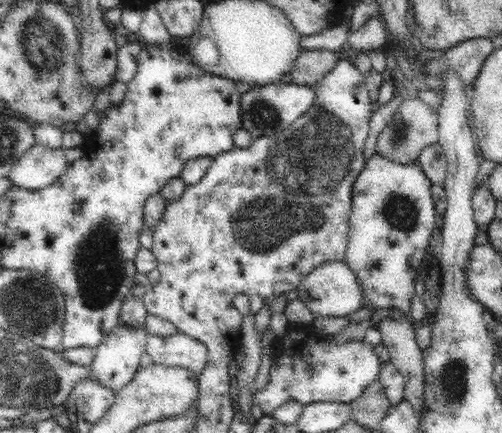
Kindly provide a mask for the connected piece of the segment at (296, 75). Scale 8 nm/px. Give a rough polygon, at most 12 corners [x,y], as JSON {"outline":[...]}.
{"outline":[[302,50],[292,82],[313,87],[333,71],[335,52]]}

